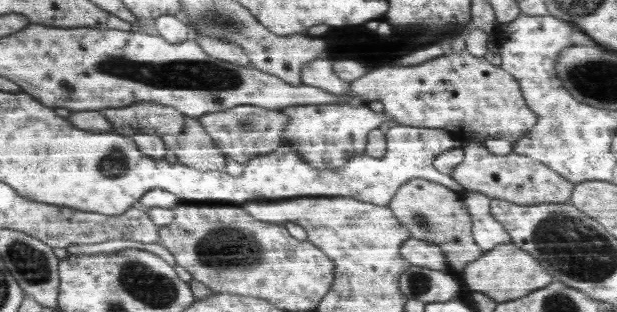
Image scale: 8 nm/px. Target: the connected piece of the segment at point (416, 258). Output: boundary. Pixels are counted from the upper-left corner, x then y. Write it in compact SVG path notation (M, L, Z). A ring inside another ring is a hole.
M410 237L404 242L401 252L415 266L429 267L431 270L443 270L447 266L444 252L433 242Z

